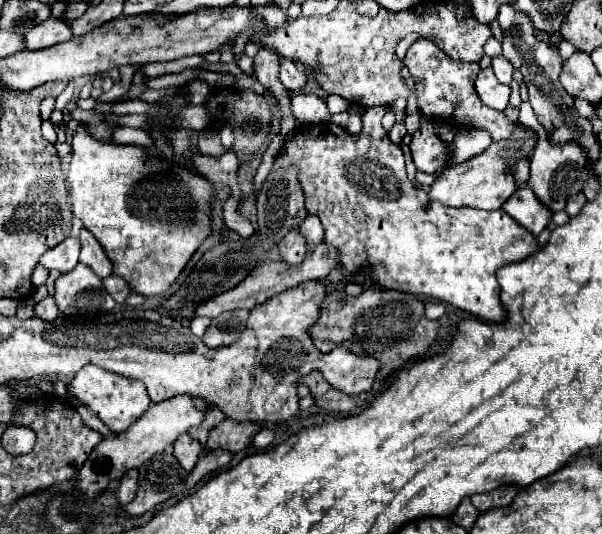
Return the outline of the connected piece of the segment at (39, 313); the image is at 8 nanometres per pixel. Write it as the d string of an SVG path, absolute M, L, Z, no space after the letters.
M46 295L38 305L36 305L36 317L42 317L44 321L54 321L54 317L58 317L58 307L52 295Z

